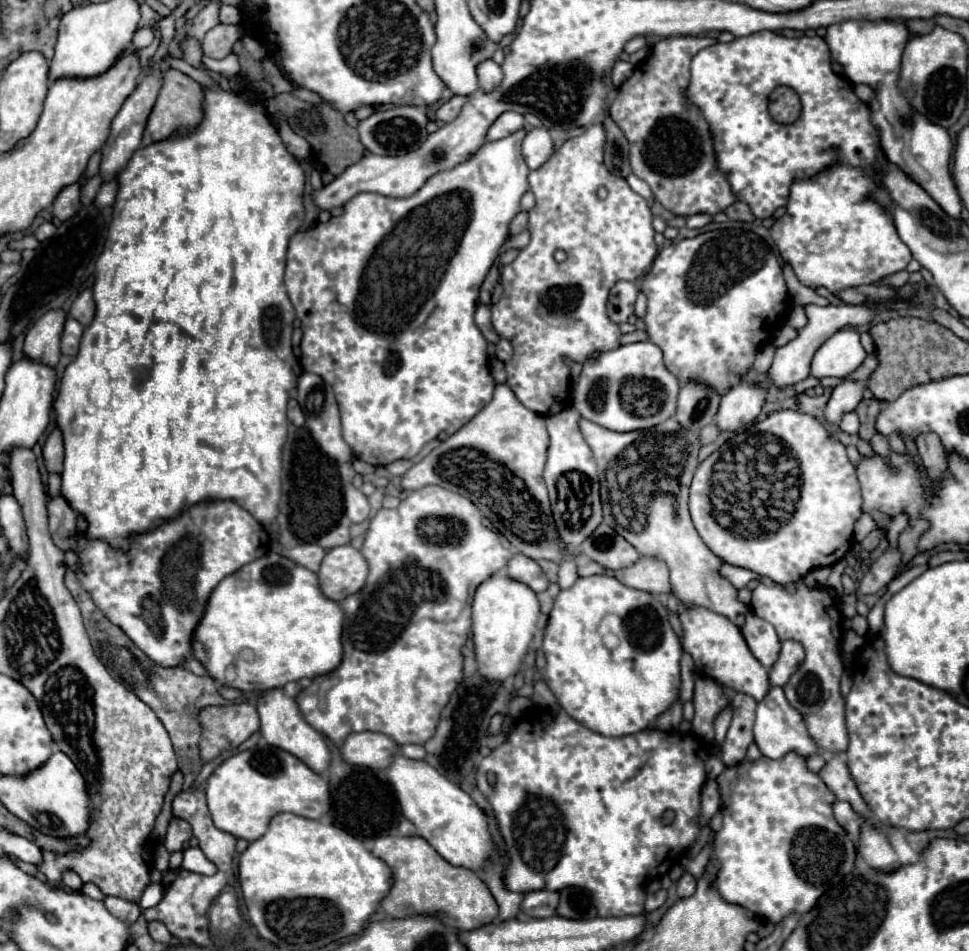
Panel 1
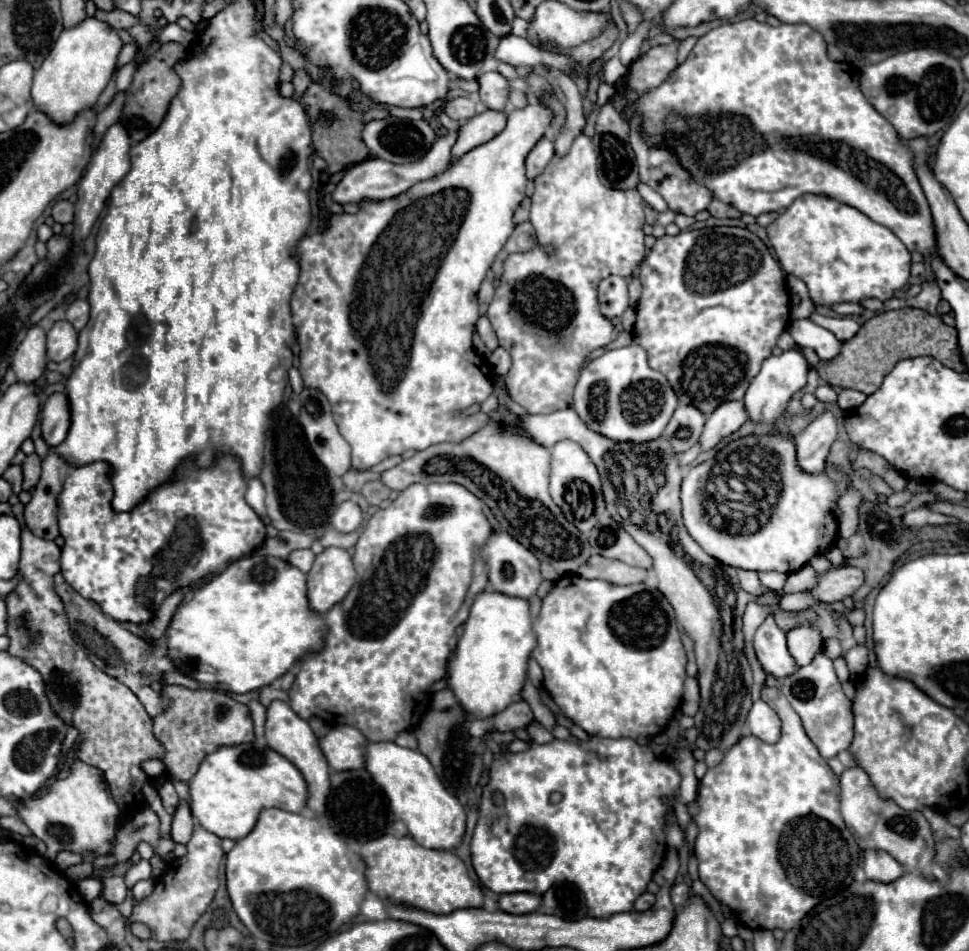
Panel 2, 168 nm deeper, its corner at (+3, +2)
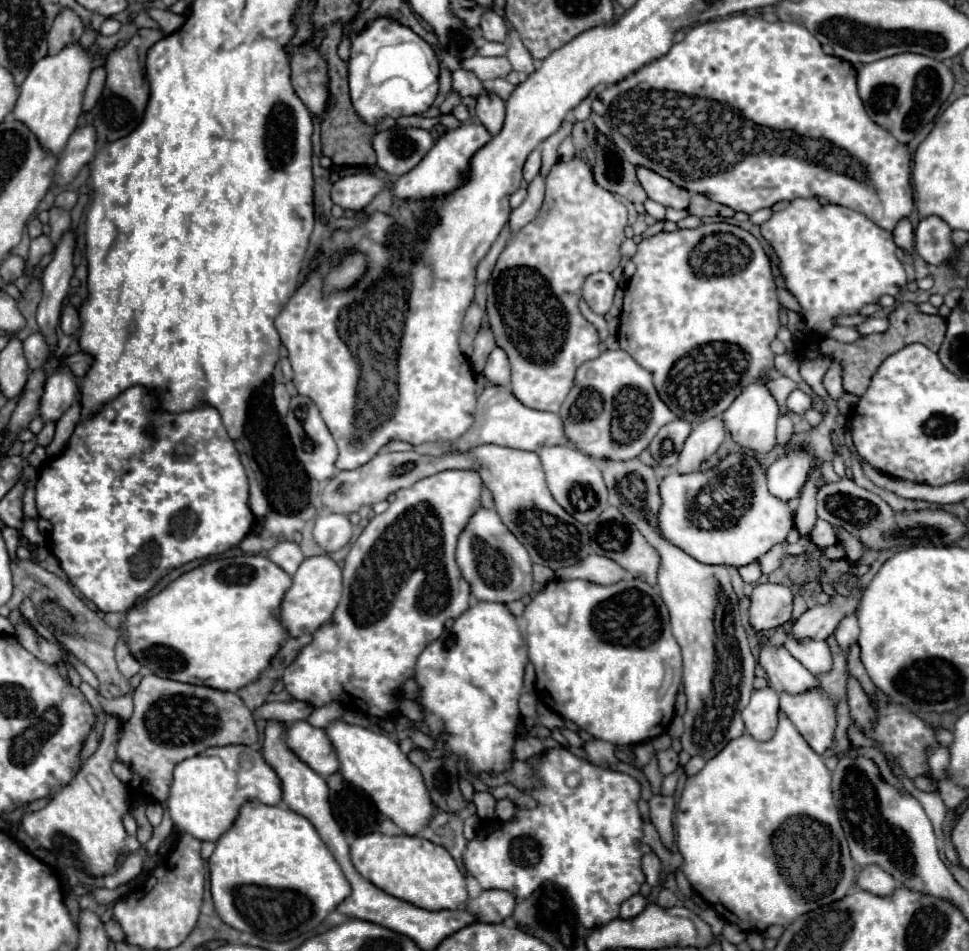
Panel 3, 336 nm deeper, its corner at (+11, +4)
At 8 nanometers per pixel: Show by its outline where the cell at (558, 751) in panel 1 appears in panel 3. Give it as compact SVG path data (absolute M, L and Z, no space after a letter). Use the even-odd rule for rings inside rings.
M552 748L540 758L532 758L536 774L542 780L542 786L532 790L532 798L538 800L534 810L518 810L514 822L492 830L476 832L476 838L468 842L464 850L464 864L468 874L472 874L484 890L498 888L514 894L514 898L528 898L540 884L552 882L566 890L570 900L576 904L578 920L586 928L604 926L618 918L618 908L624 900L640 892L644 882L638 882L642 872L642 854L648 852L648 846L636 846L642 834L642 818L638 812L640 784L636 778L582 762L566 748Z

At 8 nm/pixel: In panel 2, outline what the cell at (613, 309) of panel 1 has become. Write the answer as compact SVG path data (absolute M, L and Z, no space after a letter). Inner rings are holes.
M608 276L598 286L600 310L606 318L616 318L626 312L628 304L628 284L622 276Z

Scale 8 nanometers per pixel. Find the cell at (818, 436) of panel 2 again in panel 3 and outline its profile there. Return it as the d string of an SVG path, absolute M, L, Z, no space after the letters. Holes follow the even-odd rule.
M788 450L786 456L778 458L768 470L766 470L766 480L768 480L768 490L782 502L794 500L810 470L810 454L806 450Z

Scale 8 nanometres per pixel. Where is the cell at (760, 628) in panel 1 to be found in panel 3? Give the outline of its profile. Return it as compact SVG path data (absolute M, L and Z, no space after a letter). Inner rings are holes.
M764 644L760 652L760 664L768 674L768 684L778 694L802 694L812 688L820 688L820 680L810 674L796 658L792 658L782 646Z

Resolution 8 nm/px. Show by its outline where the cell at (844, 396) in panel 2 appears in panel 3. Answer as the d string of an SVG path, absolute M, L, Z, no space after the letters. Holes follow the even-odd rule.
M832 360L830 368L826 370L824 374L824 380L822 380L826 392L832 396L832 398L840 398L844 394L844 388L842 388L842 364L838 360Z

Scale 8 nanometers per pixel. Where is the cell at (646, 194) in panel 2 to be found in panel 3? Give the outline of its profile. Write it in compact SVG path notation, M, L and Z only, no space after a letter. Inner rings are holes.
M646 200L644 202L644 208L646 208L646 212L654 218L654 220L666 220L666 212L664 212L664 208L658 204L658 202L654 202L654 200Z

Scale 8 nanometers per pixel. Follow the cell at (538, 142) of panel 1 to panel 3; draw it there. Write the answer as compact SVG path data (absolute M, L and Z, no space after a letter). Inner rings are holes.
M536 148L536 150L528 156L528 160L526 160L526 164L524 164L524 180L526 180L526 182L532 182L532 180L538 176L538 172L540 172L540 148Z

